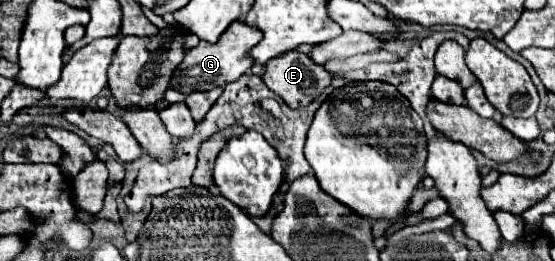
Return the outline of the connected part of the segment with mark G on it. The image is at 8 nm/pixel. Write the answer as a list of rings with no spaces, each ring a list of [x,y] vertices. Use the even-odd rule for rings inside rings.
[[[243,21],[231,23],[221,39],[217,43],[207,43],[207,41],[199,41],[197,47],[189,49],[185,59],[179,63],[179,67],[175,69],[169,85],[173,89],[177,89],[183,95],[189,95],[193,91],[209,91],[217,85],[225,85],[231,83],[235,79],[239,79],[241,75],[247,73],[247,69],[253,65],[253,59],[249,59],[247,51],[251,47],[255,47],[261,41],[261,33],[249,25],[245,25]]]

